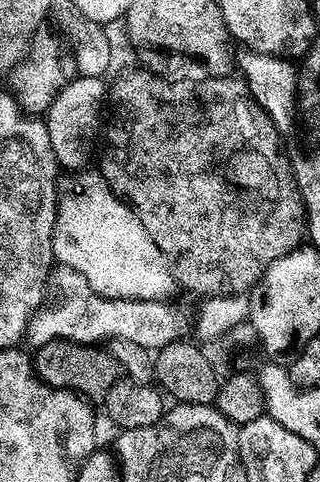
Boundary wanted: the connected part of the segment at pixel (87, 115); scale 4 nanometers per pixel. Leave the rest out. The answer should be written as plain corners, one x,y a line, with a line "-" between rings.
76,76
72,82
69,84
65,84
65,88
61,88
59,90
59,94
53,100
53,104
45,111
45,121
47,123
47,131
49,132
49,144
53,144
53,152
55,153
55,161
59,163
60,167
64,171
71,170
70,172
79,172
84,169
83,166
86,164
87,161
91,158
91,145
95,142
95,133
99,130
99,117
103,114
103,102
105,106
105,99
108,97
109,94
109,86
103,78
84,78
82,76

